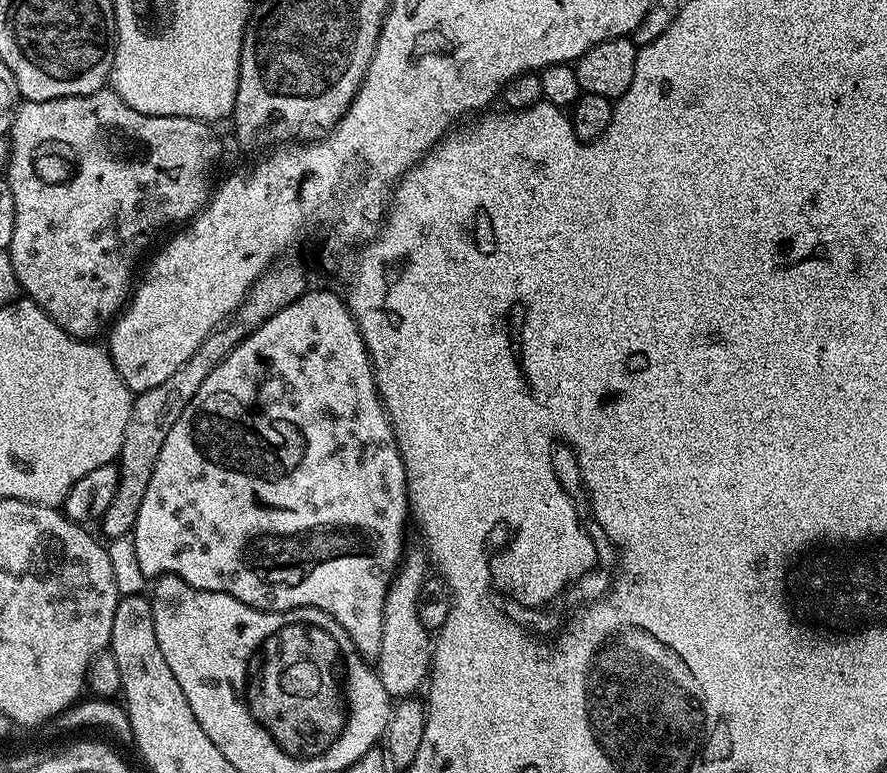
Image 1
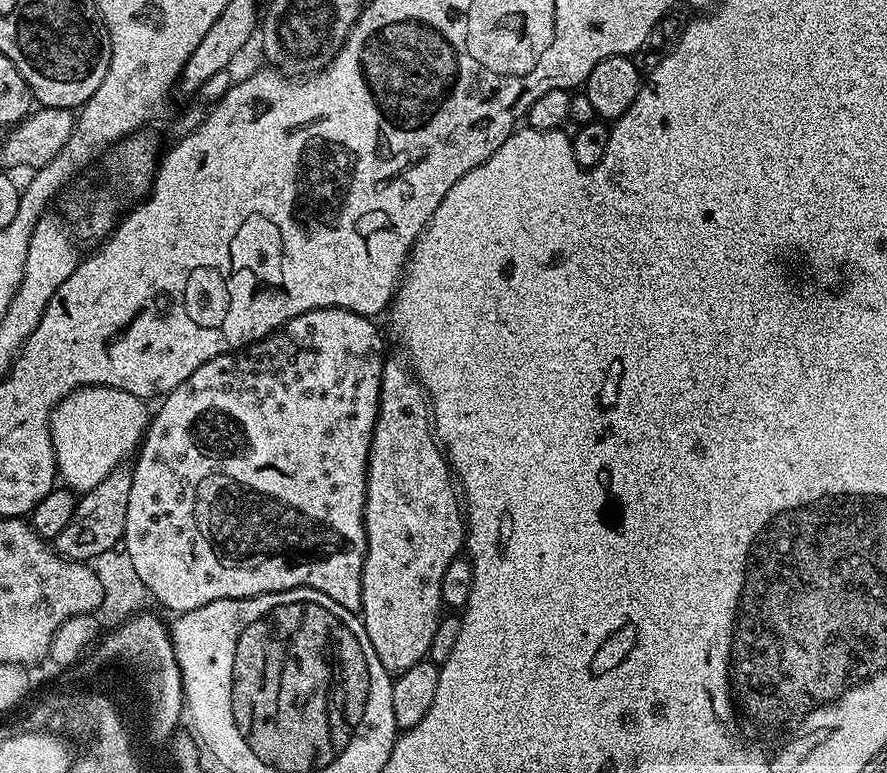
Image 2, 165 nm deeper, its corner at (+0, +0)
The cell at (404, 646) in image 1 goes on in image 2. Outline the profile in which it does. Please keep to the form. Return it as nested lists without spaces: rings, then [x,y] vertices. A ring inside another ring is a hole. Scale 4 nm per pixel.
[[[385,359],[384,369],[382,370],[380,409],[374,426],[370,454],[368,455],[368,485],[366,486],[366,502],[364,503],[364,529],[368,539],[368,553],[364,559],[364,569],[362,570],[363,588],[362,602],[360,603],[364,629],[370,638],[370,646],[374,646],[374,654],[378,654],[378,662],[382,662],[382,666],[389,674],[399,674],[410,670],[410,666],[414,666],[419,660],[427,657],[430,642],[434,642],[434,630],[438,630],[442,619],[442,605],[444,603],[442,598],[442,574],[446,574],[446,566],[450,566],[450,562],[455,556],[461,555],[466,544],[466,516],[462,511],[462,500],[458,495],[458,488],[454,483],[454,473],[448,463],[448,458],[444,455],[434,435],[434,424],[430,419],[428,393],[425,392],[419,380],[412,375],[411,368],[403,359]]]

